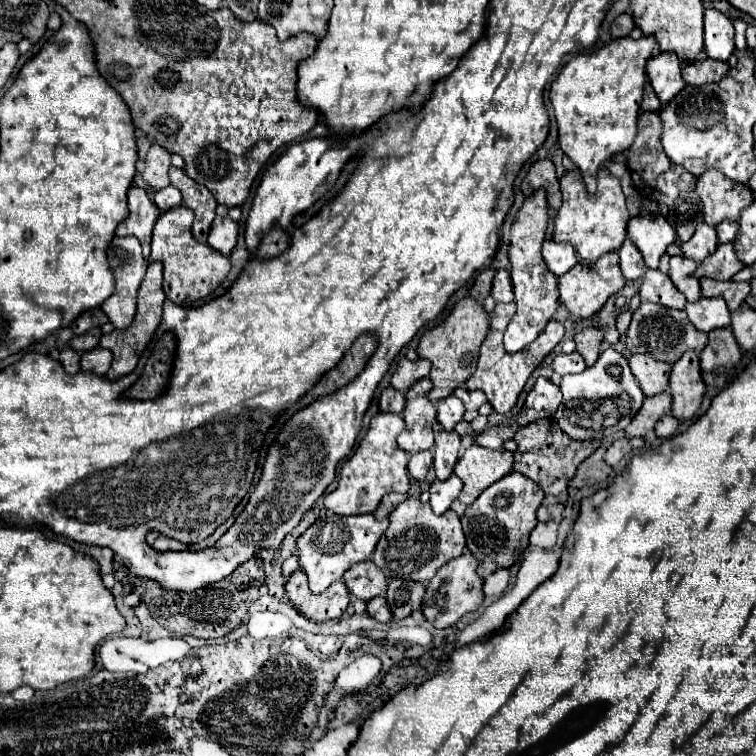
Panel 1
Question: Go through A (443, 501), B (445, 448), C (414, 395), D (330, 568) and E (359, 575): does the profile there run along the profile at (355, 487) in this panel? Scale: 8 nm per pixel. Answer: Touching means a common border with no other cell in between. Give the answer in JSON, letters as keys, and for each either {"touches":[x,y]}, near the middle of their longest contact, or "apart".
{"A":"apart","B":"apart","C":{"touches":[399,434]},"D":{"touches":[348,515]},"E":"apart"}

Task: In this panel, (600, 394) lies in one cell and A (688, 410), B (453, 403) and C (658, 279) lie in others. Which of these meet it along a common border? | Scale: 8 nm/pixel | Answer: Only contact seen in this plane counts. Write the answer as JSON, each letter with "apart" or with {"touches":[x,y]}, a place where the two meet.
{"A":"apart","B":"apart","C":"apart"}

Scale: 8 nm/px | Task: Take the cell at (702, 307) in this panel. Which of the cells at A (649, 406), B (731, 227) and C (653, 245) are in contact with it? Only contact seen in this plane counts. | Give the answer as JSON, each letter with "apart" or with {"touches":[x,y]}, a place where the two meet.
{"A":"apart","B":"apart","C":"apart"}

